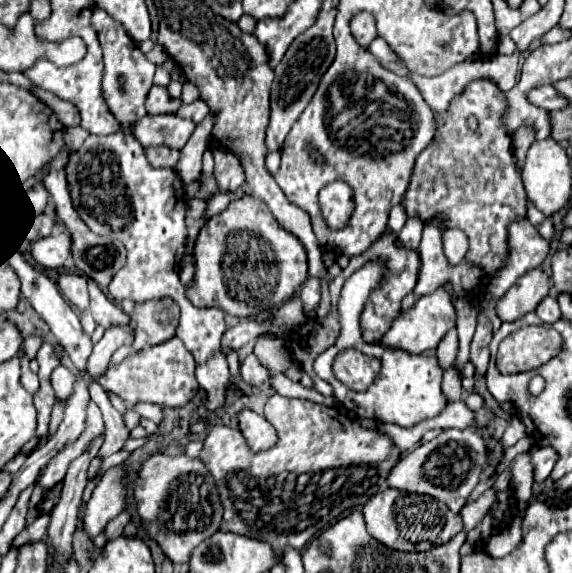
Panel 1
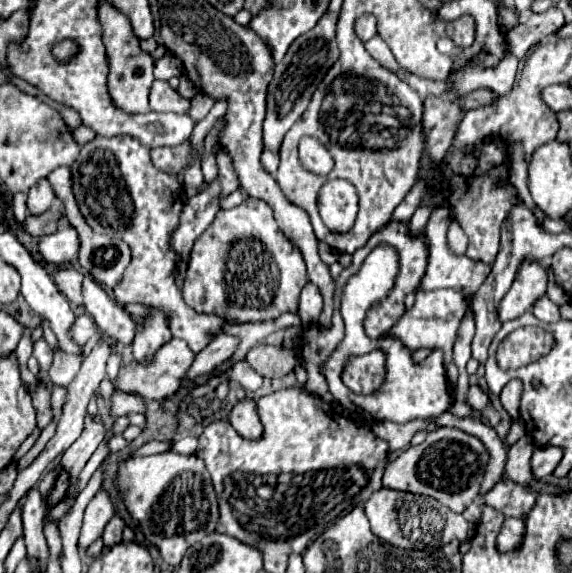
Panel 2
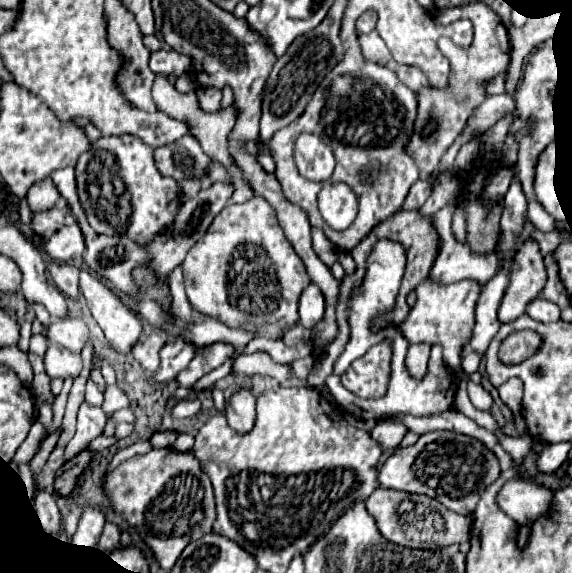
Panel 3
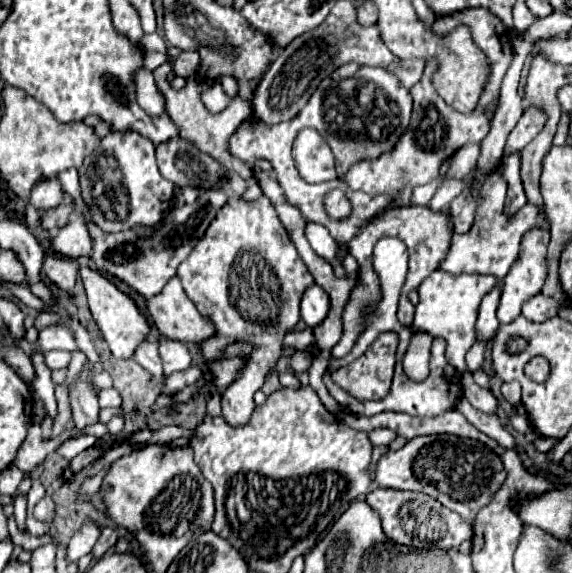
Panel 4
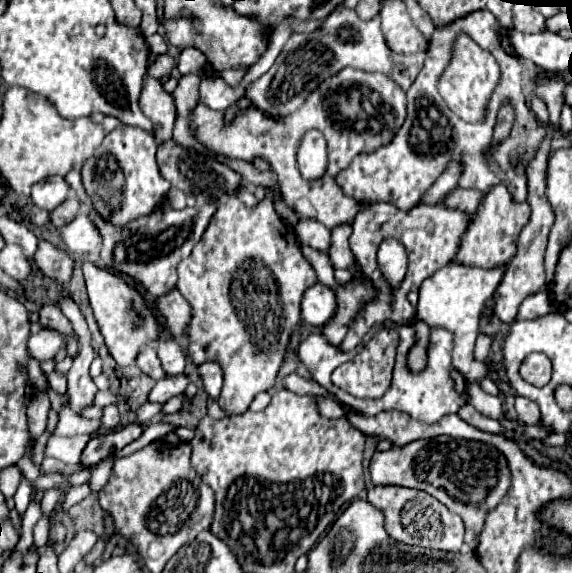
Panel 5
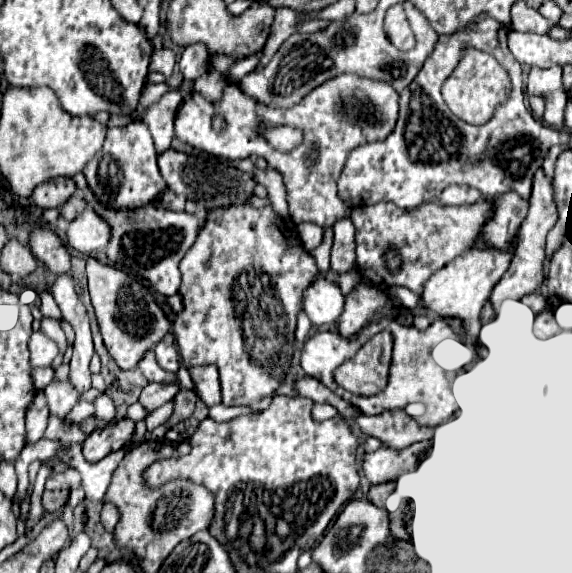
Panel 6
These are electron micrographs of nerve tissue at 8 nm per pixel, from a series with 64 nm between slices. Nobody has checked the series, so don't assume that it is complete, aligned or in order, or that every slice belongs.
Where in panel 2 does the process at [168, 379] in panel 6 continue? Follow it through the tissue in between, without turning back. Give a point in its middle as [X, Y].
[155, 333]

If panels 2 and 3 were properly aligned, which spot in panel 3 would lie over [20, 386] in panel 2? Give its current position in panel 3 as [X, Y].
[20, 386]

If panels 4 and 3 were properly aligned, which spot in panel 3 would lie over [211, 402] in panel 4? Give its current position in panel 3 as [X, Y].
[211, 402]

